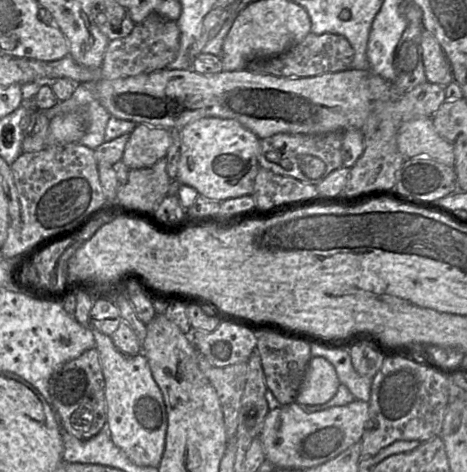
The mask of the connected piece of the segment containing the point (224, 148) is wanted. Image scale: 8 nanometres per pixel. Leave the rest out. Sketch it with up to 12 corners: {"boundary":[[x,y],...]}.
{"boundary":[[235,119],[180,129],[177,180],[222,202],[253,194],[260,139]]}

